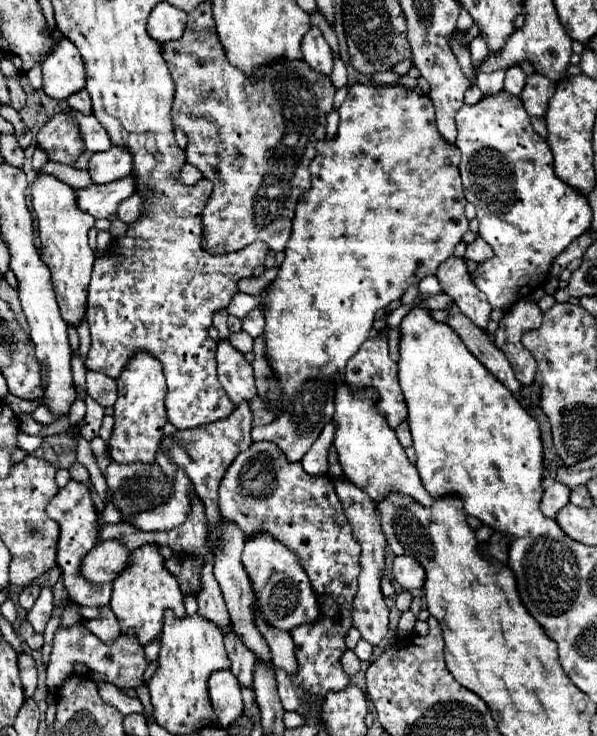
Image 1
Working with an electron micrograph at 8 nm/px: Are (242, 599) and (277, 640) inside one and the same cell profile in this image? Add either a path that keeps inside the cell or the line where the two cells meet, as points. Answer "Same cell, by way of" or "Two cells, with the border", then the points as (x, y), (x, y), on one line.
Two cells, with the border (255, 606), (254, 623), (257, 625), (258, 631), (261, 632), (261, 634), (265, 637), (266, 643), (269, 645), (272, 654), (272, 665)

